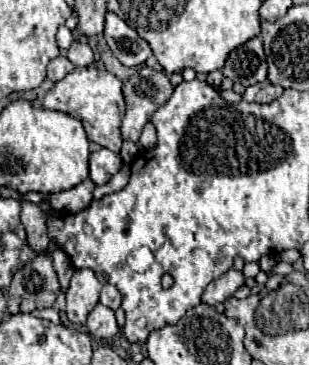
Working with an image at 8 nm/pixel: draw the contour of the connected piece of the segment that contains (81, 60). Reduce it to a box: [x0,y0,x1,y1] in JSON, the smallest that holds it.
[68,42,94,66]

